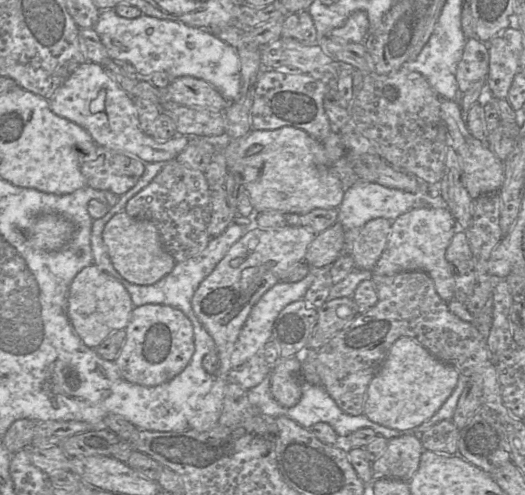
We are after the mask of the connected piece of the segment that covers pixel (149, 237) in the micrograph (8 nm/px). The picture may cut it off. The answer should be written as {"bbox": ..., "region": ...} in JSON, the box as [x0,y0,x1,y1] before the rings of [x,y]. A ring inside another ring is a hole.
{"bbox":[102,211,177,285],"region":[[[125,211],[116,213],[106,223],[102,238],[114,268],[132,284],[152,285],[168,275],[177,263],[164,248],[155,225],[150,221],[132,218]]]}

